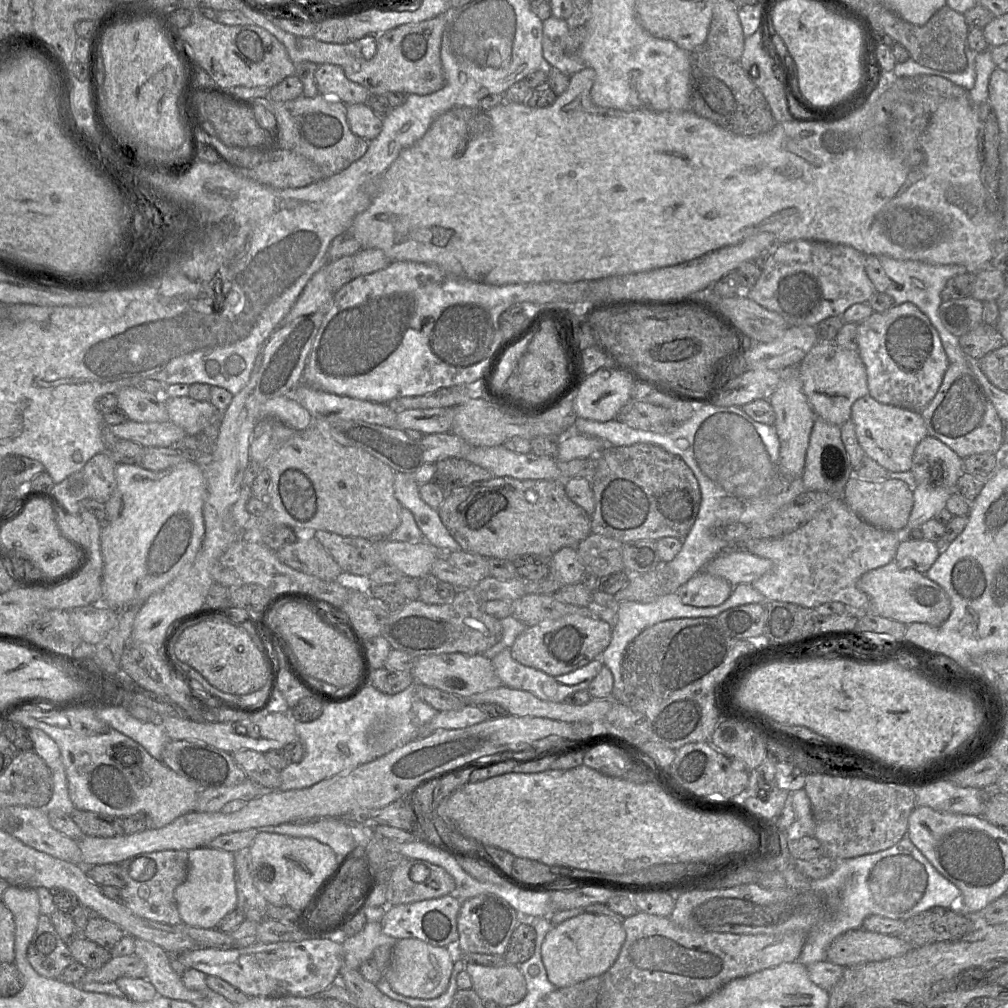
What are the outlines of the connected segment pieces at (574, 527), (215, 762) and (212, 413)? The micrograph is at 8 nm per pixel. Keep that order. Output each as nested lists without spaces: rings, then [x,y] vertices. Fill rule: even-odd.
[[[502,476],[477,481],[448,491],[437,512],[451,536],[463,551],[486,558],[513,560],[524,554],[551,557],[564,547],[575,547],[591,532],[591,516],[572,502],[564,488],[564,480],[516,479]]]
[[[171,739],[165,746],[160,760],[177,774],[194,783],[199,790],[237,785],[247,779],[246,773],[236,763],[231,753],[203,741]]]
[[[189,396],[166,398],[166,407],[170,421],[181,427],[187,435],[199,435],[212,423],[219,423],[222,413],[217,412],[210,401],[198,401]]]

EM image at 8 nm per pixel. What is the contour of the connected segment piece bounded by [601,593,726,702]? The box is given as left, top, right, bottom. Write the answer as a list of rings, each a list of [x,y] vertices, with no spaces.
[[[667,593],[651,603],[622,601],[618,603],[617,622],[613,627],[612,638],[608,647],[601,654],[601,661],[612,673],[613,687],[610,698],[620,702],[623,690],[621,672],[622,659],[628,645],[645,629],[662,621],[679,618],[716,618],[725,610],[725,602],[714,607],[694,607],[683,604],[677,593]]]

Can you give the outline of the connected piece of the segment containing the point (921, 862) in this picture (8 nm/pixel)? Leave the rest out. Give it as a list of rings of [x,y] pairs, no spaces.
[[[905,835],[894,846],[872,854],[837,860],[835,870],[823,879],[811,880],[813,891],[839,898],[835,916],[819,923],[807,933],[797,961],[804,966],[826,960],[830,944],[840,935],[860,929],[870,915],[906,920],[933,907],[953,908],[960,899],[960,890],[940,874]]]

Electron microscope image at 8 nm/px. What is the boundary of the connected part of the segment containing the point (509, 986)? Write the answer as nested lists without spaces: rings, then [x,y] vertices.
[[[467,962],[465,970],[481,999],[492,1000],[504,1007],[520,1002],[527,993],[526,980],[517,965],[499,967]]]

